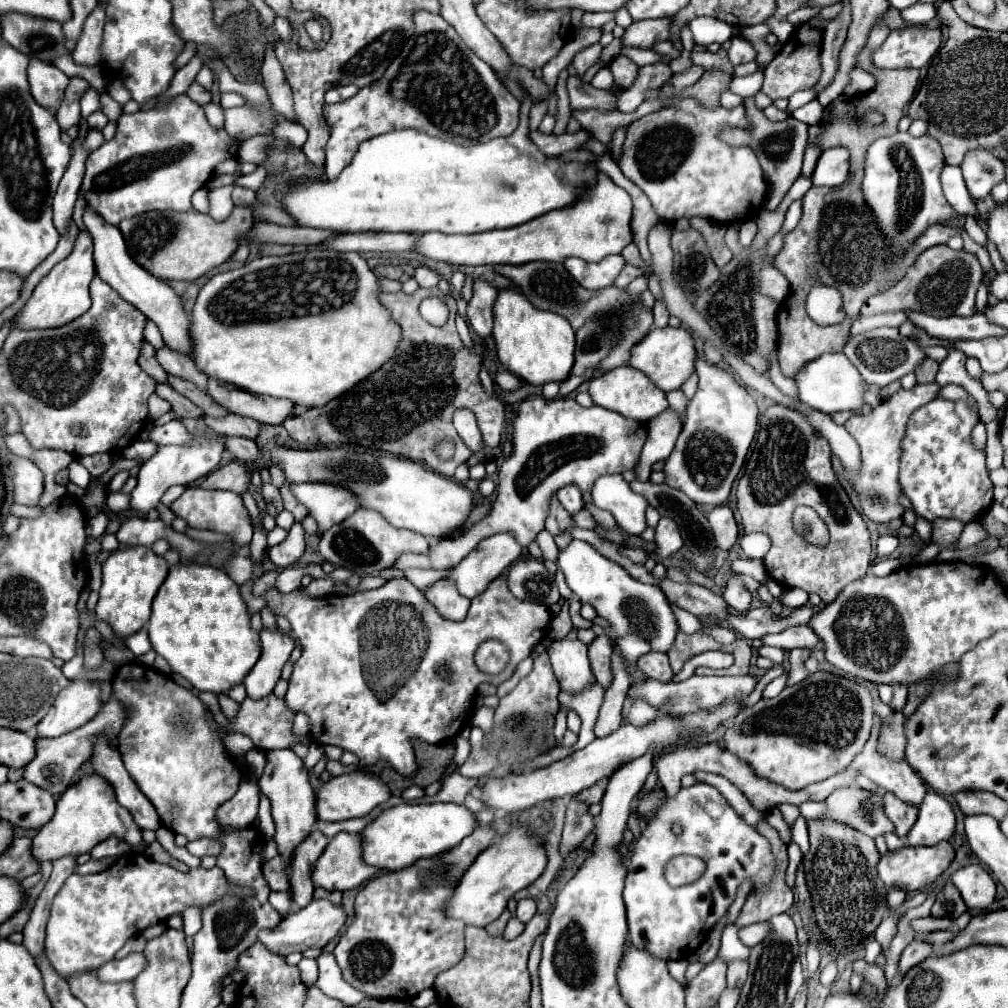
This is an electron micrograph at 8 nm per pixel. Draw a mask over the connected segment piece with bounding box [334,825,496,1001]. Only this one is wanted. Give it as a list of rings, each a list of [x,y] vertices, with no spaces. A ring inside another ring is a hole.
[[[478,825],[460,845],[404,869],[382,873],[358,891],[354,919],[334,949],[336,963],[352,987],[376,999],[412,1001],[420,991],[432,987],[438,973],[462,959],[464,923],[446,915],[446,903],[464,871],[494,835],[490,825]]]

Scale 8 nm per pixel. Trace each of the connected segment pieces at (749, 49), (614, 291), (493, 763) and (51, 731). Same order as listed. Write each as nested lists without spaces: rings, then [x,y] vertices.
[[[734,35],[732,41],[730,41],[730,49],[728,49],[728,59],[732,65],[740,65],[740,63],[748,63],[748,61],[754,61],[756,57],[756,51],[754,47],[742,37],[742,35]]]
[[[532,261],[532,263],[524,263],[524,265],[496,265],[494,269],[496,269],[496,273],[510,279],[516,287],[520,287],[522,293],[530,299],[530,303],[534,307],[560,313],[562,317],[566,317],[570,321],[570,325],[574,329],[582,327],[582,323],[586,323],[588,319],[594,319],[592,315],[598,315],[598,313],[610,311],[610,309],[622,309],[624,301],[628,301],[626,293],[618,287],[606,287],[600,291],[584,289],[582,285],[576,283],[576,279],[572,279],[572,275],[566,271],[566,267],[562,263]]]
[[[472,727],[472,735],[469,737],[469,743],[471,745],[470,755],[468,755],[466,763],[458,769],[466,777],[480,779],[480,777],[492,773],[496,767],[502,765],[494,755],[488,755],[488,752],[482,749],[483,738],[484,731],[480,727]]]
[[[72,679],[68,687],[64,687],[56,701],[52,703],[50,711],[46,713],[46,717],[36,725],[36,733],[42,737],[60,737],[68,731],[74,731],[78,727],[82,727],[84,723],[88,723],[102,707],[102,689],[98,681],[82,681],[82,679]]]

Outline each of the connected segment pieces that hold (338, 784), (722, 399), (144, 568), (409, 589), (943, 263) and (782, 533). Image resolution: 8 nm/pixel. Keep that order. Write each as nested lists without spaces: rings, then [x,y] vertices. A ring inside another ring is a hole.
[[[354,771],[342,777],[332,777],[326,783],[320,783],[316,791],[316,819],[318,821],[344,821],[352,817],[368,815],[376,805],[388,801],[390,791],[386,783],[378,775],[370,775],[364,771]]]
[[[700,358],[696,359],[695,365],[700,377],[698,391],[688,401],[682,433],[662,471],[666,475],[666,485],[684,491],[690,499],[694,499],[694,503],[722,505],[730,495],[732,483],[754,439],[758,407],[752,395],[748,395],[730,373]]]
[[[126,547],[114,551],[102,565],[102,587],[100,587],[100,599],[96,605],[96,615],[112,625],[112,631],[126,639],[128,635],[140,631],[148,625],[150,617],[150,605],[152,599],[160,587],[160,583],[166,579],[170,571],[168,561],[162,555],[156,555],[152,547]]]
[[[496,577],[484,593],[472,599],[470,611],[464,621],[446,621],[426,597],[406,579],[392,579],[386,585],[354,595],[326,595],[312,599],[302,591],[292,591],[280,595],[276,589],[270,589],[266,595],[268,605],[274,613],[288,617],[292,631],[300,639],[304,651],[300,661],[294,663],[290,685],[286,691],[286,705],[294,711],[304,711],[310,717],[310,735],[316,743],[336,745],[344,751],[358,755],[360,765],[374,765],[386,761],[394,771],[412,777],[416,771],[416,759],[412,741],[422,739],[426,743],[440,743],[454,739],[470,719],[472,695],[480,683],[500,685],[510,679],[516,665],[526,659],[536,643],[546,635],[550,623],[550,613],[540,603],[530,603],[514,597],[506,585],[506,577]],[[496,639],[506,645],[510,661],[506,669],[498,675],[482,673],[474,663],[474,653],[480,643]]]
[[[934,245],[918,255],[908,267],[906,275],[888,291],[870,297],[862,309],[862,315],[888,313],[888,311],[920,311],[934,317],[970,317],[974,315],[974,297],[984,279],[984,271],[974,253],[964,249],[954,251],[948,245]]]
[[[770,405],[762,413],[758,439],[738,481],[736,499],[744,533],[766,533],[770,537],[772,547],[764,565],[768,575],[786,589],[800,587],[818,593],[824,603],[832,603],[846,583],[866,575],[872,561],[870,533],[832,471],[828,443],[814,433],[802,413],[782,405]],[[798,505],[812,507],[828,525],[830,543],[826,547],[814,547],[794,531],[792,511]]]

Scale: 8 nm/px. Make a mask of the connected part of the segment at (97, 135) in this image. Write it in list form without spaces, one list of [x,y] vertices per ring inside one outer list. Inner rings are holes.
[[[90,129],[88,135],[86,135],[86,149],[88,149],[88,151],[94,151],[94,149],[98,149],[102,143],[104,143],[102,133],[96,131],[96,129]]]

